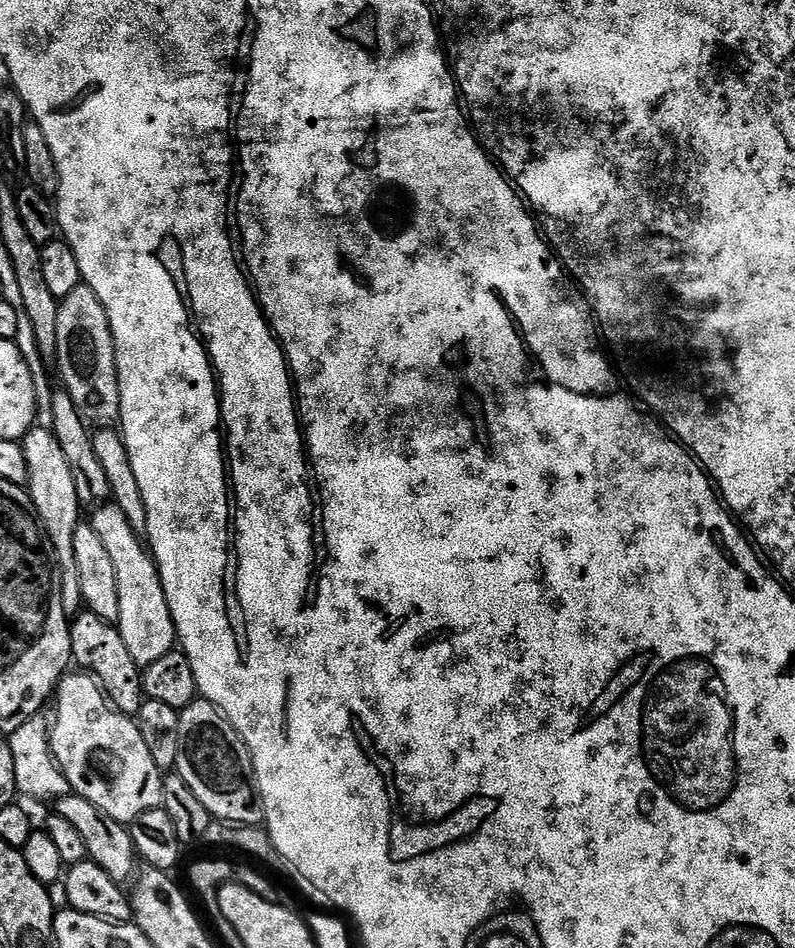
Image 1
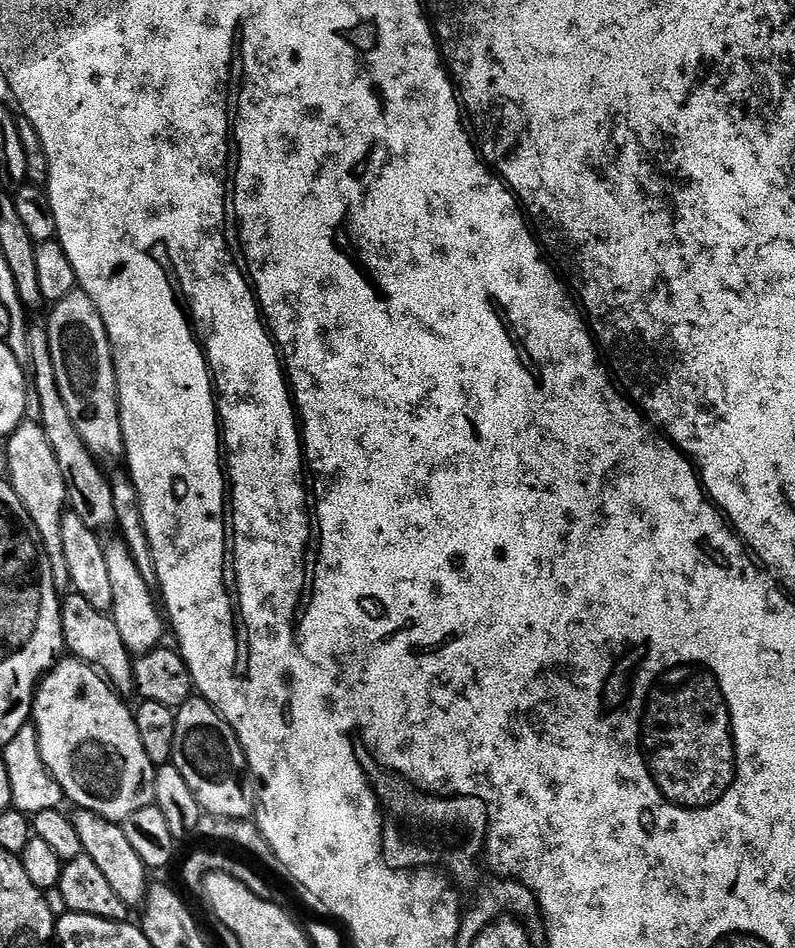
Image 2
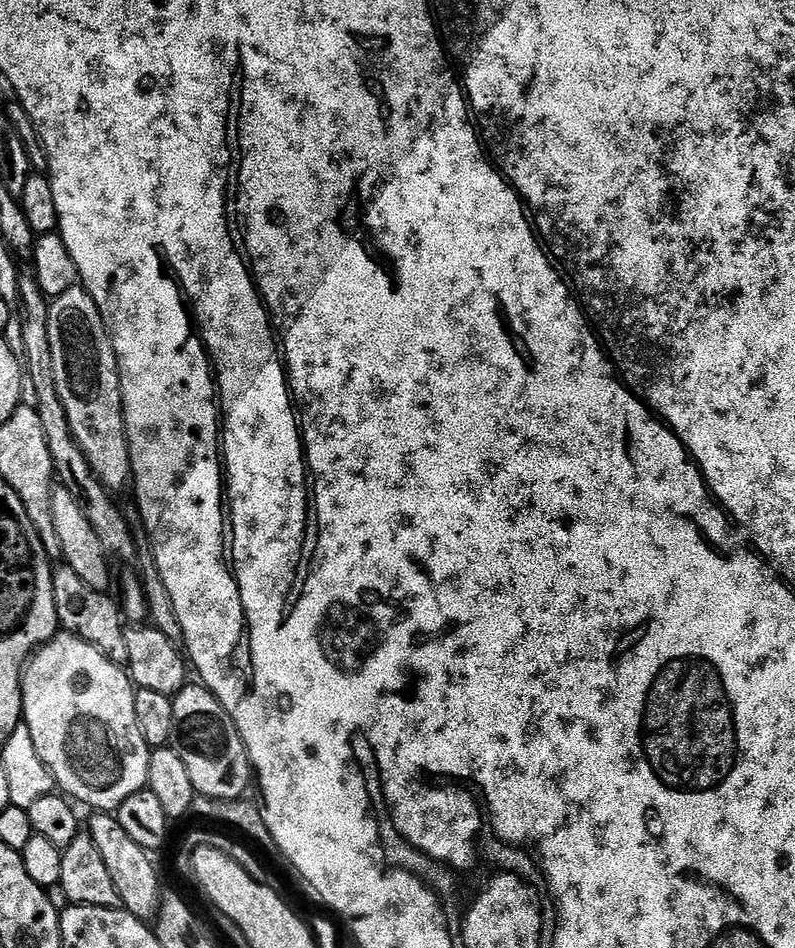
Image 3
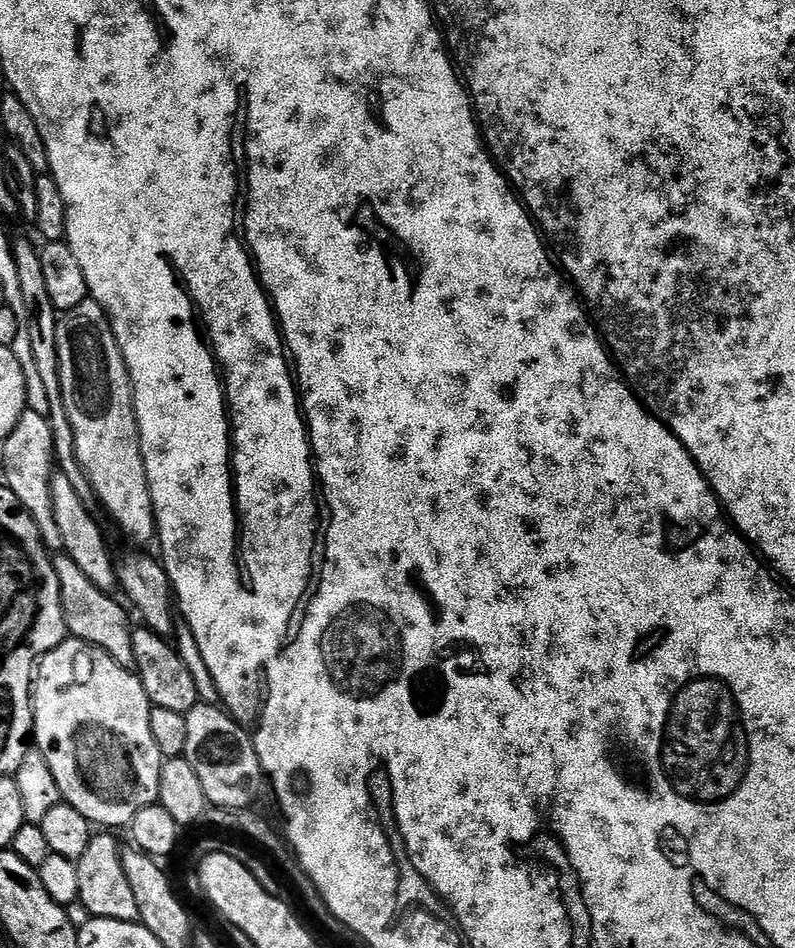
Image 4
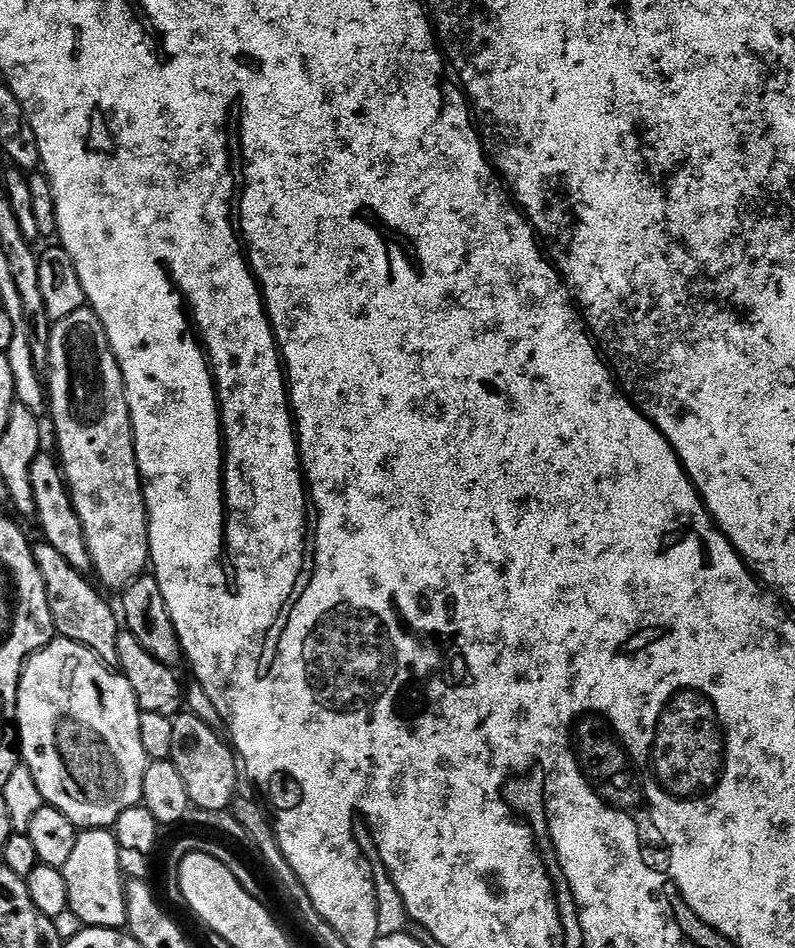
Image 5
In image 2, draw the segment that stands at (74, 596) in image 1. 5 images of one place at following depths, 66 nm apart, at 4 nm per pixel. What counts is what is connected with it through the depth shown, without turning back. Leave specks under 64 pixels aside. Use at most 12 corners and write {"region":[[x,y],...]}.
{"region":[[35,419],[6,440],[7,479],[34,526],[55,533],[68,483]]}

